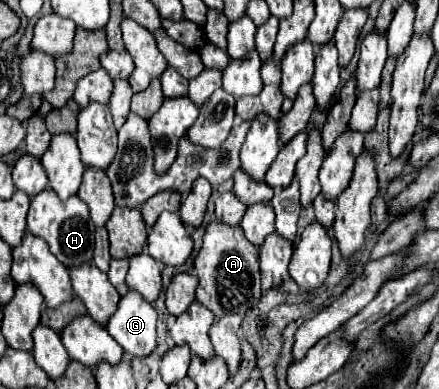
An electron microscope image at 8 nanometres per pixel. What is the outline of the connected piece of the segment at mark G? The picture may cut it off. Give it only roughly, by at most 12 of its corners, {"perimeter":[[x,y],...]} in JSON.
{"perimeter":[[121,296],[107,332],[135,358],[157,348],[157,312]]}

